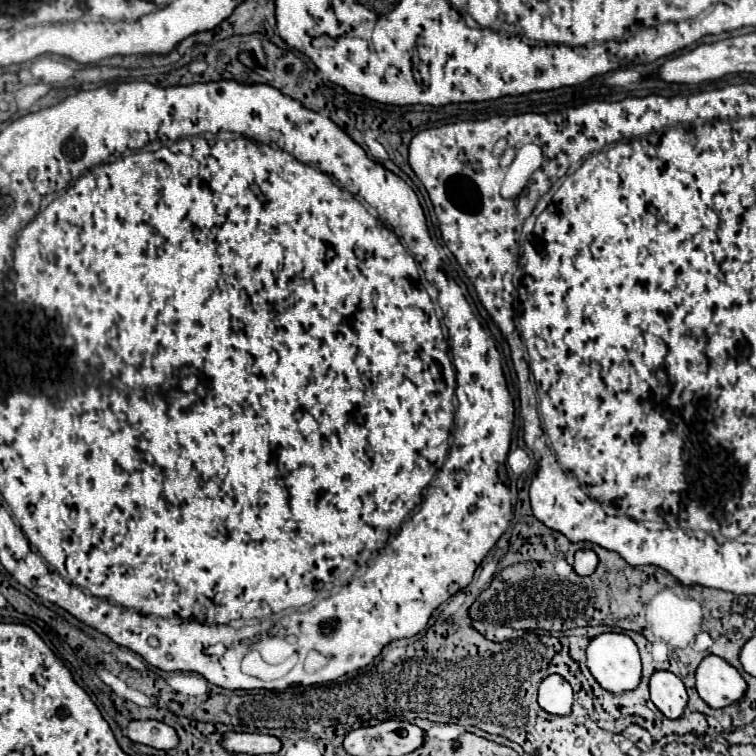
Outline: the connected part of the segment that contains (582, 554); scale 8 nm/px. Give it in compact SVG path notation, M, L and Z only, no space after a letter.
M577 550L573 568L579 576L591 576L597 568L597 554L593 550Z

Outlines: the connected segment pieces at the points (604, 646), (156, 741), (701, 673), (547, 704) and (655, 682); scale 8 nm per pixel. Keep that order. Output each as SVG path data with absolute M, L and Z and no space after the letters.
M601 634L587 646L587 668L599 686L611 694L623 694L635 690L641 682L641 658L635 642L627 634Z
M131 720L127 726L127 736L129 740L155 750L171 750L179 744L177 732L159 720Z
M713 654L701 662L695 678L699 696L707 706L715 710L741 702L747 692L747 682L743 680L743 676L723 658Z
M559 674L547 676L539 686L539 706L555 716L569 716L573 706L573 690Z
M655 672L649 682L653 704L669 718L677 720L687 710L687 690L671 672Z

